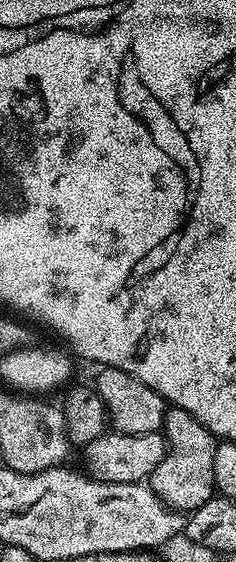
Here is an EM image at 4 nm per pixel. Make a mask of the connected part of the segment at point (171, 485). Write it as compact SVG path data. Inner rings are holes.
M173 406L166 409L162 432L166 437L166 453L164 462L160 462L160 466L152 470L148 481L150 489L169 508L183 514L192 513L216 494L212 462L216 459L219 441L203 424L196 422L196 418L188 414L188 410L180 410Z

